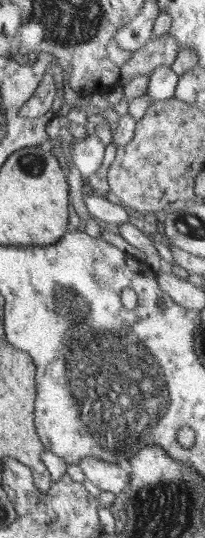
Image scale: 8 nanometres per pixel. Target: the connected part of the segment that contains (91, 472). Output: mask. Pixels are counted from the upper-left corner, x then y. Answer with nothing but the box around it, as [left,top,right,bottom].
[77,457,130,495]

